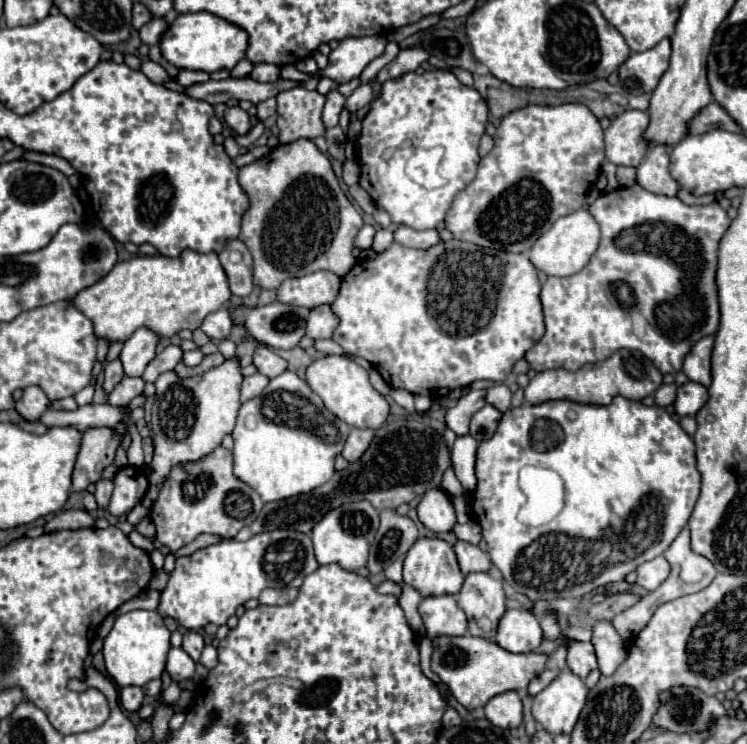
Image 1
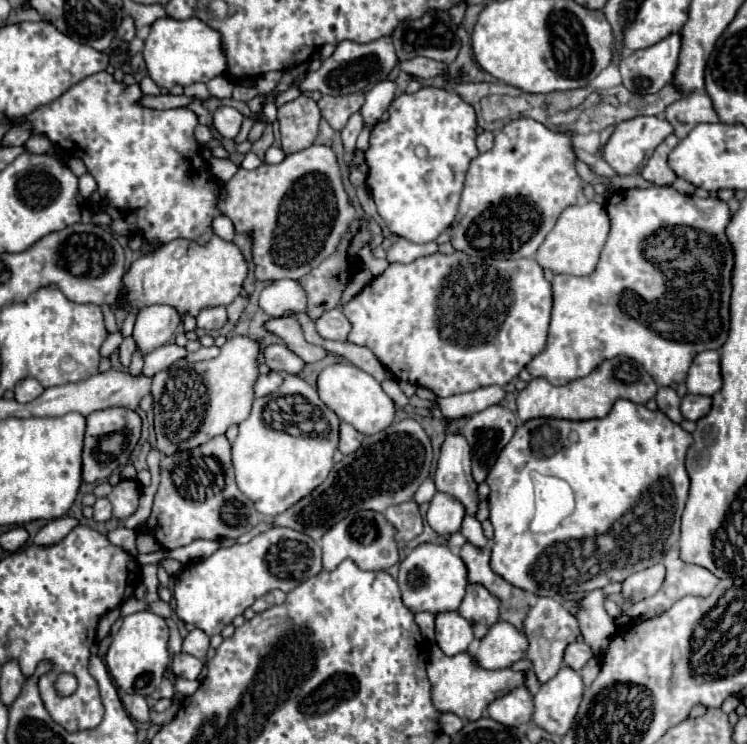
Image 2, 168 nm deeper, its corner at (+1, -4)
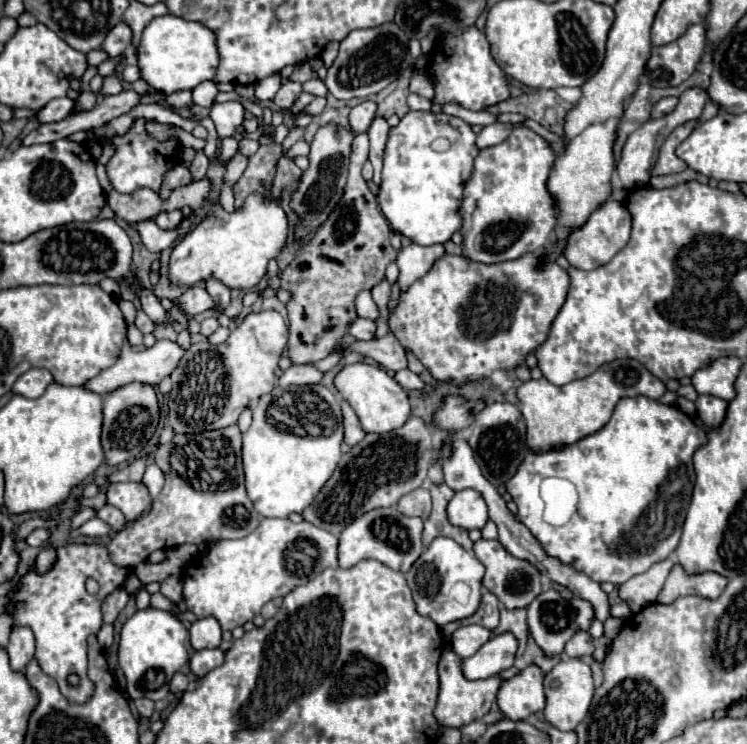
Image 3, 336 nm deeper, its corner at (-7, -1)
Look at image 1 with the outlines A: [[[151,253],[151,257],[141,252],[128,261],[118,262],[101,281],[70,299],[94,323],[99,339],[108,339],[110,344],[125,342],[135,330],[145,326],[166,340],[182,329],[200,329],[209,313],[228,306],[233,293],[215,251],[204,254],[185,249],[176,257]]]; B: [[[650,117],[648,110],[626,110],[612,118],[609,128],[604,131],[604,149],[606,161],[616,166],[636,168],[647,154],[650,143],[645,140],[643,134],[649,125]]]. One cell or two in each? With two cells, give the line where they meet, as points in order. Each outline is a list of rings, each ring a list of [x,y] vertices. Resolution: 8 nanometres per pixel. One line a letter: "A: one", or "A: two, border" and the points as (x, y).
A: one
B: one

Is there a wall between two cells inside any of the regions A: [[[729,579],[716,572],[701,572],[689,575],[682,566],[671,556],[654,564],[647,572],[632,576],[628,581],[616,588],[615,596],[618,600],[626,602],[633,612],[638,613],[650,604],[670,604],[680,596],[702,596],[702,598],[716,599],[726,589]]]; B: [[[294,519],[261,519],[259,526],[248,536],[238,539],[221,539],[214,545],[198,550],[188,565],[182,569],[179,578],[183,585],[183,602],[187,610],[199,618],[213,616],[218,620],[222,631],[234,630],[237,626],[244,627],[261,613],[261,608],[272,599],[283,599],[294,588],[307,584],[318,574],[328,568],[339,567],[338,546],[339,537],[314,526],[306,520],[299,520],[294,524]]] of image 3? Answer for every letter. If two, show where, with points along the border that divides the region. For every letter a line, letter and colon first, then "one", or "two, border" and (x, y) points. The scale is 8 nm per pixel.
A: two, border (676, 562), (657, 594), (657, 602)
B: one

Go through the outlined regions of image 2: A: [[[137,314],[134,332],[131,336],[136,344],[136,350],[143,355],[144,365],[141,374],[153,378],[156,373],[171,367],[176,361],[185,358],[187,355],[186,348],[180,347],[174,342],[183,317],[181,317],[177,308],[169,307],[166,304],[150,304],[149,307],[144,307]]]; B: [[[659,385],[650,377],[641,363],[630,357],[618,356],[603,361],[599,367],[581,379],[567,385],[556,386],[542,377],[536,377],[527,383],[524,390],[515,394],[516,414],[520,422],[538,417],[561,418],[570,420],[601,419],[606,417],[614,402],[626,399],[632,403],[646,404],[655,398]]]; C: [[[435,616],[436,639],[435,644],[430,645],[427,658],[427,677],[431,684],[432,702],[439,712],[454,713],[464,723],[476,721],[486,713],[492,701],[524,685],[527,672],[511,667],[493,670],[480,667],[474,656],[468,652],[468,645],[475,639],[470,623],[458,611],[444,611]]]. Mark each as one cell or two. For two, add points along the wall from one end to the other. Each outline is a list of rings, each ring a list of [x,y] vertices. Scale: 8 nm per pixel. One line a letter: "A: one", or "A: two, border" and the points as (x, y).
A: two, border (173, 341), (166, 342), (143, 356)
B: one
C: two, border (434, 645), (448, 655), (467, 650)

